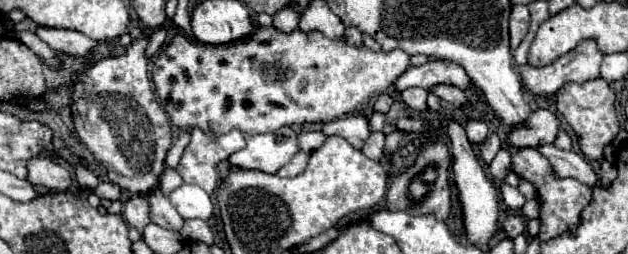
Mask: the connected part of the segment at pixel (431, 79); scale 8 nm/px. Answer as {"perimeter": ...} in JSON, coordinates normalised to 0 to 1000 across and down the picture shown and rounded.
{"perimeter":[[[686,232],[686,240],[680,240],[670,264],[651,264],[642,295],[632,303],[629,350],[632,358],[645,358],[651,343],[670,343],[670,350],[683,358],[686,343],[693,343],[699,327],[725,335],[731,350],[750,350],[750,358],[756,358],[766,382],[766,398],[772,398],[769,366],[760,343],[750,335],[750,311],[737,280],[737,264],[721,256],[715,240],[699,240],[699,232]]]}

